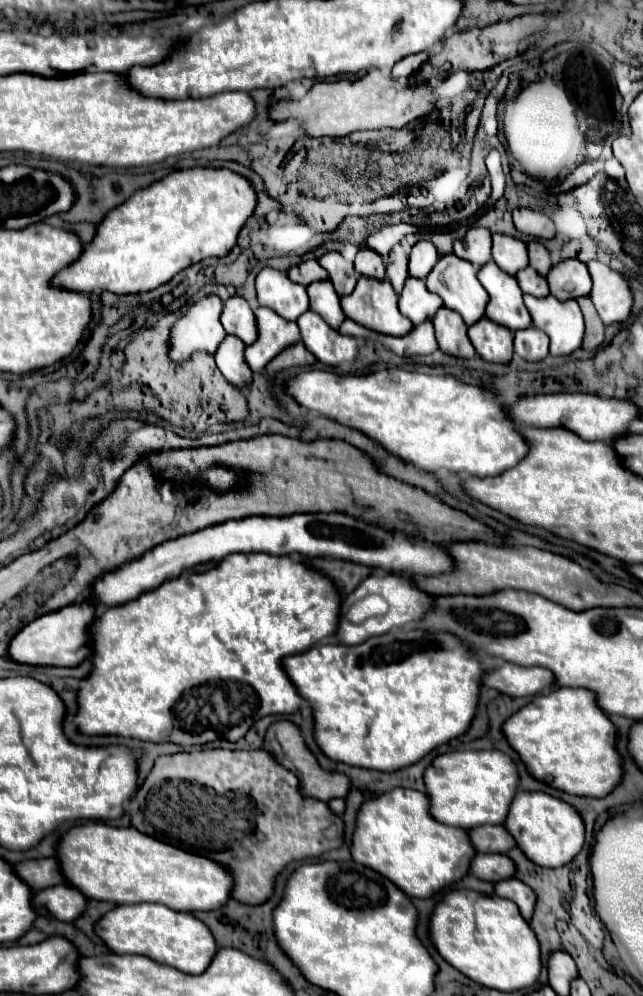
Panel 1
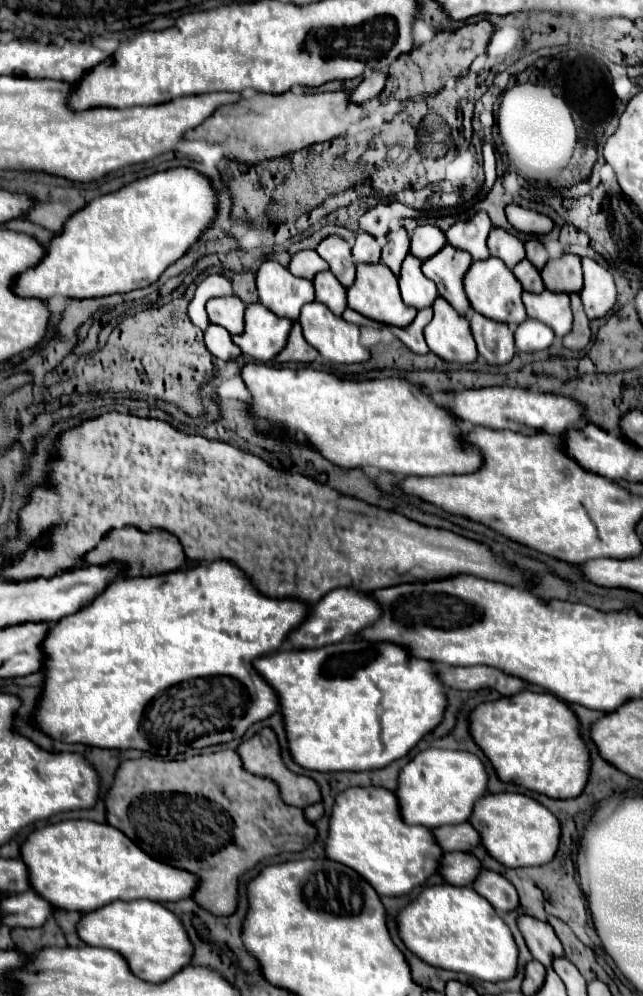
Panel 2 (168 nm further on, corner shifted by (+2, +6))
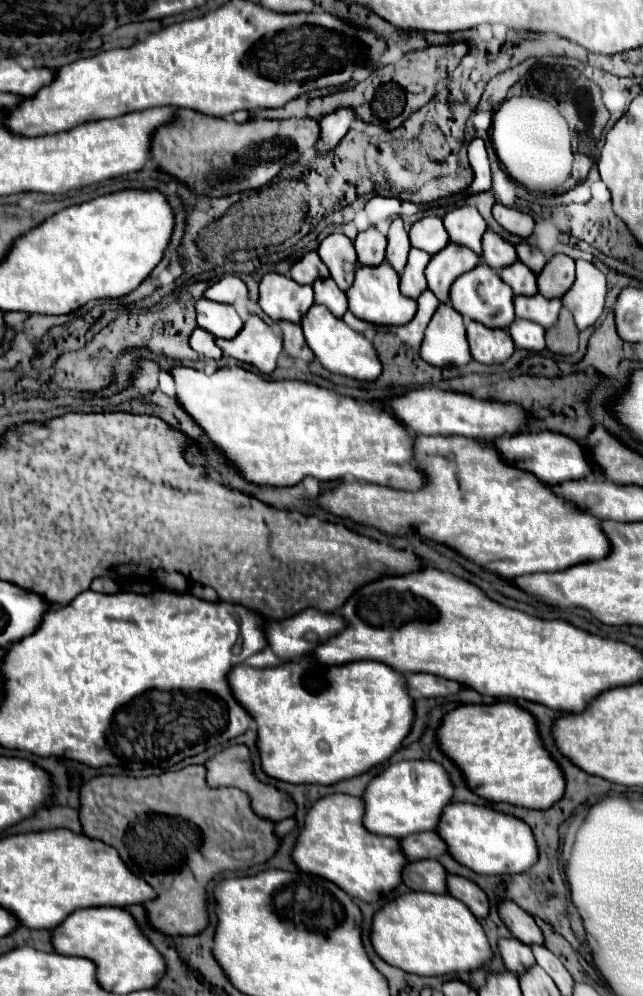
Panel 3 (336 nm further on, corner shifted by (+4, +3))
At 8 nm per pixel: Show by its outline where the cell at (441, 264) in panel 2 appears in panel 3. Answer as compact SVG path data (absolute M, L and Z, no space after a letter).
M448 243L436 257L430 259L426 267L428 289L438 297L440 303L448 303L452 283L466 271L474 269L478 263L480 263L480 257L468 247Z

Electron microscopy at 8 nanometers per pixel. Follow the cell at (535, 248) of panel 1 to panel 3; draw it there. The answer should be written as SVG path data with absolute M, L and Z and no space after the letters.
M518 243L518 245L516 245L516 251L518 251L518 261L522 261L526 267L530 267L536 275L538 275L538 273L542 271L542 267L546 265L544 253L542 253L538 247L530 245L530 243Z

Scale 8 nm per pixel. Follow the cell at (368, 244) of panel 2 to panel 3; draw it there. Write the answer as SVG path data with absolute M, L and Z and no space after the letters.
M376 227L358 233L354 245L356 245L356 255L360 265L378 265L384 261L386 237Z

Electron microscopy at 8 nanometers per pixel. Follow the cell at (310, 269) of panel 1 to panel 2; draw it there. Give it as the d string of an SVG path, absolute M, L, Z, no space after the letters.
M302 250L296 252L288 264L288 270L298 276L298 274L318 274L328 270L328 264L318 256L316 250Z

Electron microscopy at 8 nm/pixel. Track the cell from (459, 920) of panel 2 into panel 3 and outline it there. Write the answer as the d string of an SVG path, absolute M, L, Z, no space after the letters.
M422 891L400 895L374 915L372 945L384 961L416 975L470 973L494 957L484 927L464 903L452 895Z

